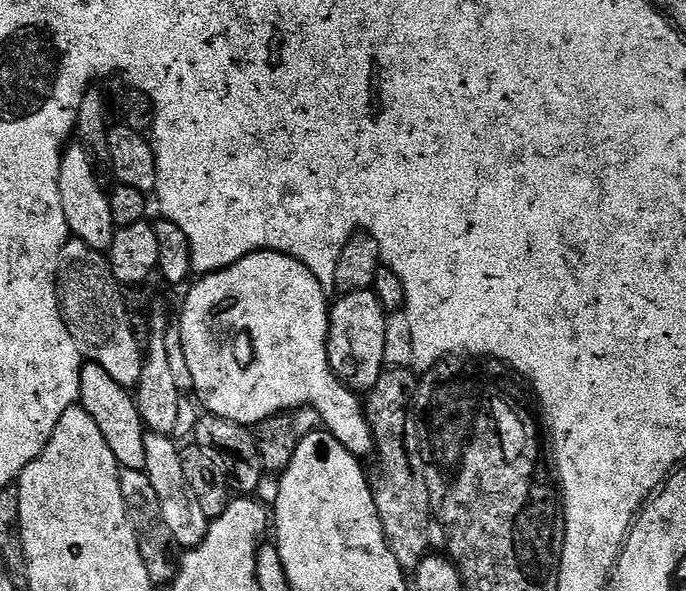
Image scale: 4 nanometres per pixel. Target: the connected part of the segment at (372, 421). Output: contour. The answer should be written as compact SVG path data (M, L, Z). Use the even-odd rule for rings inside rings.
M388 368L380 381L366 393L364 414L372 431L376 476L371 481L372 497L382 522L388 548L394 554L396 567L415 570L429 555L428 531L424 528L424 513L427 511L428 497L425 488L417 481L409 480L406 474L405 456L408 454L408 433L410 431L410 403L408 404L408 368ZM400 516L414 516L412 536L400 536Z

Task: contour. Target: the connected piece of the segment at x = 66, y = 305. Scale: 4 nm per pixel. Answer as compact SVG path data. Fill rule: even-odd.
M75 238L65 241L56 267L56 297L60 316L74 338L76 351L85 361L94 362L121 387L130 390L139 382L144 352L142 344L136 341L128 324L126 308L120 294L121 289L110 270L108 258L101 252Z

